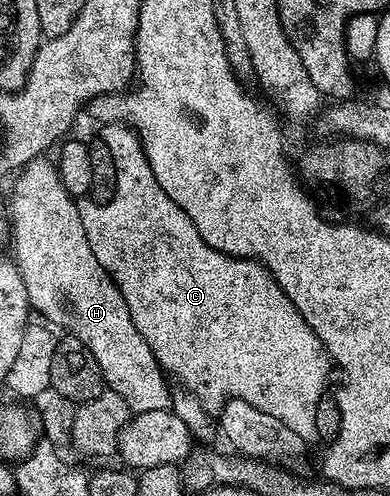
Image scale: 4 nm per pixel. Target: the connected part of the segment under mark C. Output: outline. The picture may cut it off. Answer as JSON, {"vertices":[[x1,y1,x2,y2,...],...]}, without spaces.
{"vertices":[[110,123,103,128,103,131,104,144,110,149,116,162,114,176,116,192,113,193,109,203,95,203,92,197,77,198,78,217,82,217,82,229,86,229,86,241,90,241,90,249,94,249,94,257,98,257,98,265,102,265,102,269,106,269,106,273,112,278,114,285,118,285,118,289,130,309,130,317,134,321,138,333,142,333,146,345,150,345,154,357,160,362,161,371,167,373,171,378,173,375,180,382,178,384,183,390,195,394,208,412,219,412,229,399,241,399,270,413,270,417,278,417,278,421,282,421,282,425,290,425,290,429,294,429,294,433,298,433,298,437,302,437,305,444,319,444,321,437,318,433,318,421,314,421,314,413,318,409,318,401,326,393,327,387,324,386,328,383,328,374,334,371,334,364,329,359,328,351,322,345,322,341,314,333,314,329,310,329,310,325,306,325,302,313,298,313,298,309,290,301,290,297,286,297,286,293,280,288,278,281,264,268,264,264,260,260,235,259,234,256,222,253,218,249,206,245,206,241,202,241,202,237,190,221,190,217,186,217,184,210,178,205,174,205,174,201,170,201,170,197,158,185,148,164,148,158,144,156,144,151,140,148,140,137,131,127,126,127,122,123]]}

